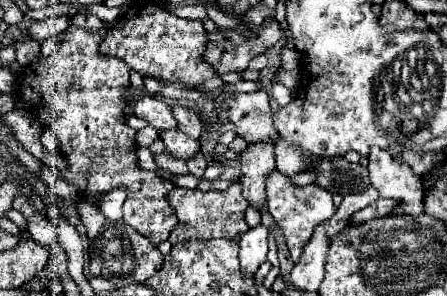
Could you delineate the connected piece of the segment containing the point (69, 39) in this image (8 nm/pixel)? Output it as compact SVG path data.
M69 26L53 56L39 58L23 68L17 78L17 92L33 108L49 106L55 110L57 120L53 132L69 164L63 176L77 186L87 200L97 200L111 188L127 186L129 198L123 206L123 220L157 246L169 238L169 232L178 222L167 202L173 184L155 172L139 168L135 130L129 128L123 118L123 108L127 106L123 92L129 88L129 66L123 60L113 60L113 56L99 52L103 38L101 32Z

